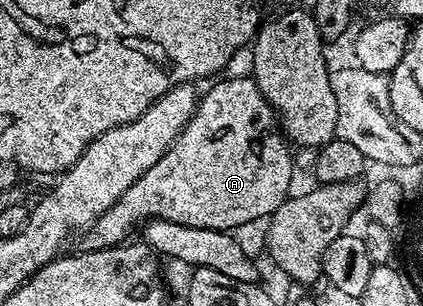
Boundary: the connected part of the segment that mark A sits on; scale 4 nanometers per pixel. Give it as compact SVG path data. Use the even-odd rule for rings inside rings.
M245 76L245 78L224 78L224 79L223 78L224 77L221 77L219 80L216 80L216 81L221 80L221 82L214 83L213 86L210 87L209 90L205 92L205 94L203 91L203 93L199 95L196 104L196 111L192 113L192 119L188 121L188 123L186 124L186 128L174 140L174 144L172 145L172 147L169 148L169 150L166 153L164 153L164 155L162 156L162 160L158 160L158 164L154 164L154 168L150 168L143 176L140 177L140 179L138 179L138 181L136 181L134 184L130 184L130 188L126 188L126 192L124 193L124 195L120 197L119 200L117 200L116 203L114 203L114 205L111 206L110 209L106 211L106 213L104 213L102 216L98 216L98 220L96 221L95 227L89 229L87 233L83 235L83 238L85 237L83 243L85 247L99 248L101 246L119 246L121 245L121 243L125 241L125 239L129 237L129 235L131 235L128 233L130 233L131 230L134 229L136 225L137 225L136 226L137 229L137 227L139 227L141 224L153 218L170 220L174 224L182 224L183 226L189 226L190 228L214 228L215 230L226 230L229 232L236 232L239 231L238 229L239 226L244 226L247 224L247 222L256 222L259 220L259 218L267 219L272 213L274 213L277 210L277 208L280 205L282 205L286 201L286 199L288 198L288 189L290 188L290 172L294 168L294 154L291 154L291 152L293 153L293 151L290 149L289 143L286 141L283 133L281 133L281 131L278 129L278 119L275 110L273 110L271 104L267 102L266 99L264 99L264 97L262 96L262 92L257 88L255 78L251 76Z

